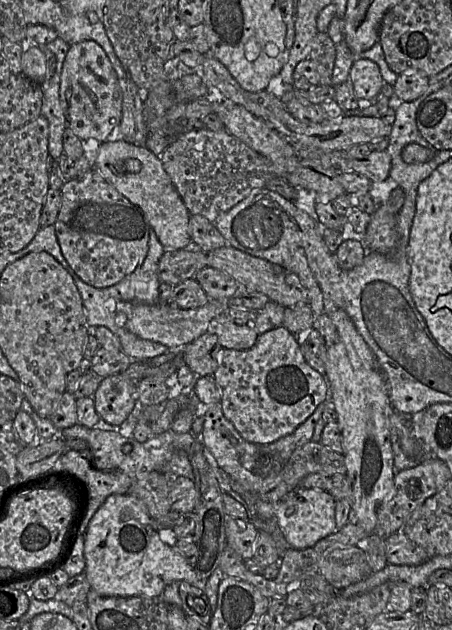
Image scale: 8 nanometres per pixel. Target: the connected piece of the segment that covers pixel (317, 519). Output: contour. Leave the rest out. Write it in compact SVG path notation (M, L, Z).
M296 488L274 505L274 519L291 548L302 550L314 546L321 539L337 531L336 500L321 489Z

